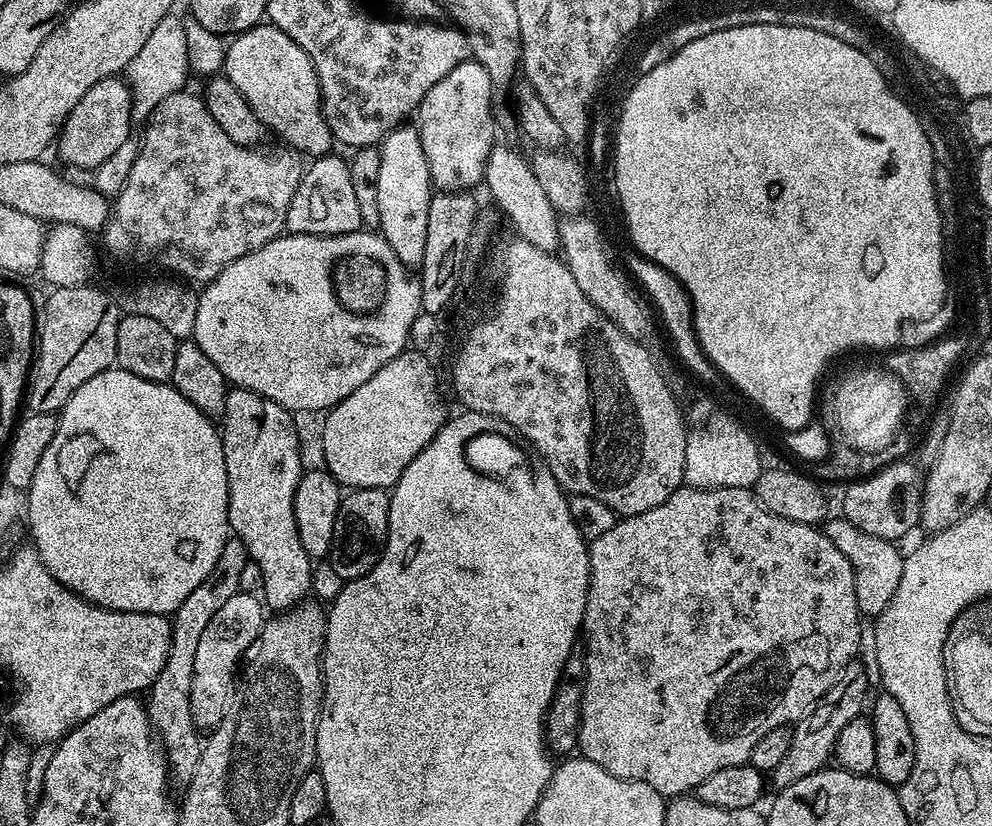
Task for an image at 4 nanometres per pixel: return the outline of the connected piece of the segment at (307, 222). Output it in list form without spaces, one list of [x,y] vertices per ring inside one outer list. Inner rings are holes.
[[[337,154],[317,156],[305,167],[300,185],[290,202],[290,210],[286,210],[285,229],[293,236],[341,236],[351,232],[359,232],[365,227],[362,209],[358,206],[358,197],[354,194],[354,178],[352,165]]]

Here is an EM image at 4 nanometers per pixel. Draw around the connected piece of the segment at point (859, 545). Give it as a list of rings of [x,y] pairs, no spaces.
[[[836,514],[836,517],[825,519],[822,531],[838,550],[850,562],[854,570],[854,590],[856,601],[860,607],[861,617],[879,617],[886,610],[890,598],[894,596],[894,590],[898,590],[898,582],[902,582],[902,570],[904,569],[905,553],[899,552],[897,545],[891,540],[874,538],[874,534],[866,534],[866,530],[858,530],[854,522],[847,520],[844,515]]]

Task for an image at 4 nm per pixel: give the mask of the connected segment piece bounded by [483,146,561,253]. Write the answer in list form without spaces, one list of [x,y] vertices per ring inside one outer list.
[[[493,147],[484,167],[483,183],[488,184],[493,198],[508,214],[508,220],[516,227],[515,235],[519,239],[550,253],[555,253],[561,247],[556,207],[550,202],[550,198],[546,198],[546,190],[542,190],[542,182],[538,182],[527,159],[523,160],[512,148]]]

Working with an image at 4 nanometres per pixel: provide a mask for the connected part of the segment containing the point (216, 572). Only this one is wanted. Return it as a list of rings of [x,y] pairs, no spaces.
[[[229,537],[229,540],[224,543],[215,569],[183,599],[172,614],[171,644],[167,660],[158,678],[148,690],[148,695],[150,695],[149,700],[146,700],[148,718],[157,737],[161,741],[166,740],[164,752],[171,775],[181,784],[187,784],[192,780],[203,752],[202,738],[200,740],[199,731],[193,722],[189,700],[194,657],[202,638],[202,632],[209,625],[210,618],[222,608],[223,603],[228,602],[239,591],[242,570],[249,562],[248,548],[245,544],[236,537]]]

